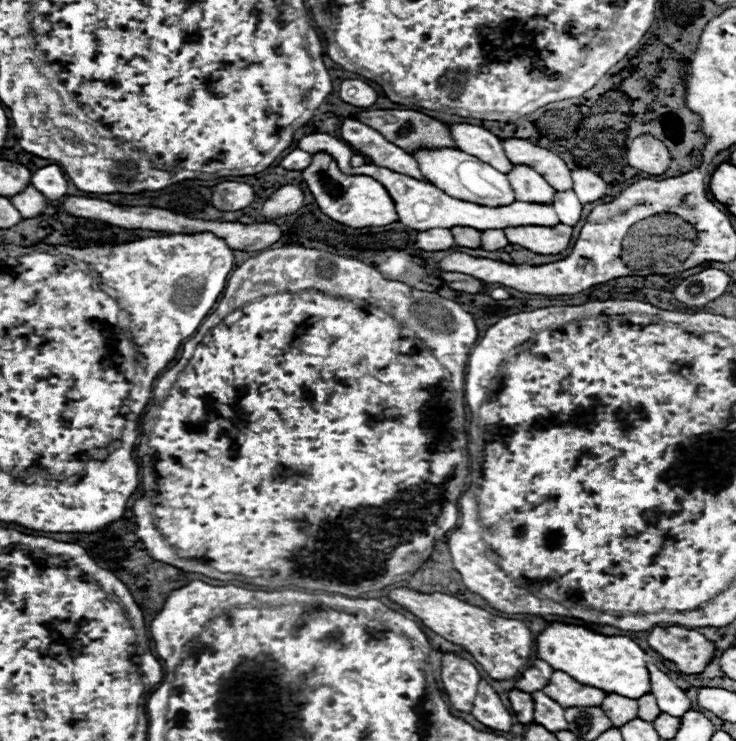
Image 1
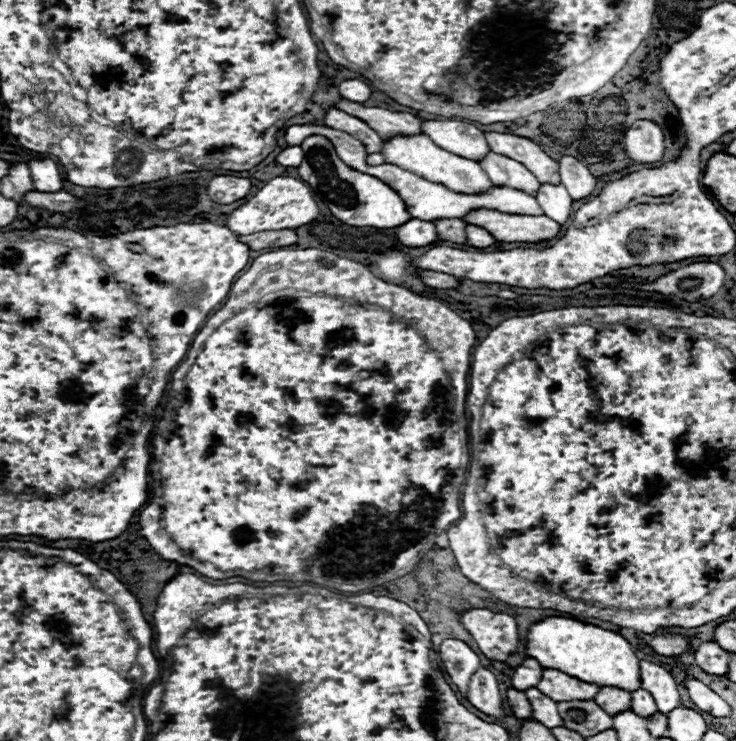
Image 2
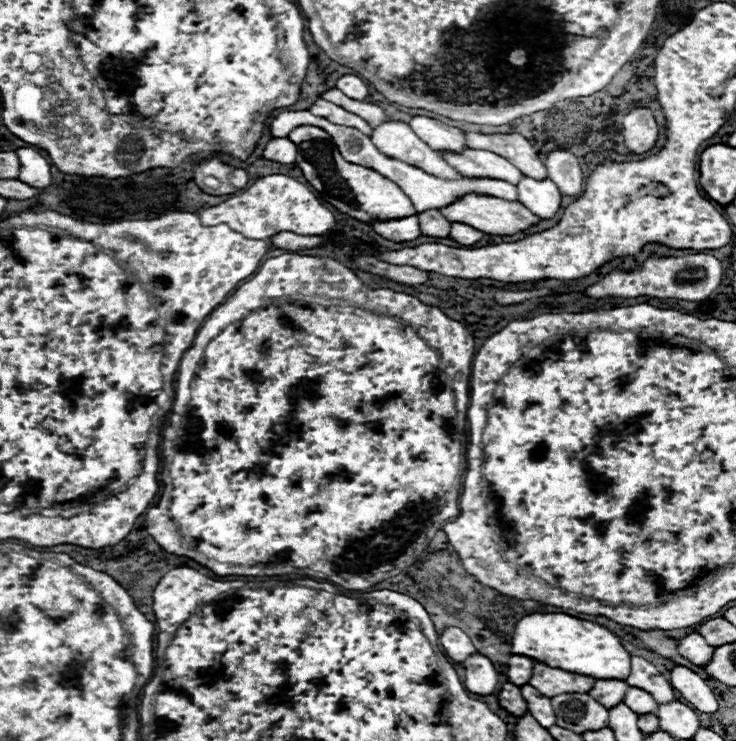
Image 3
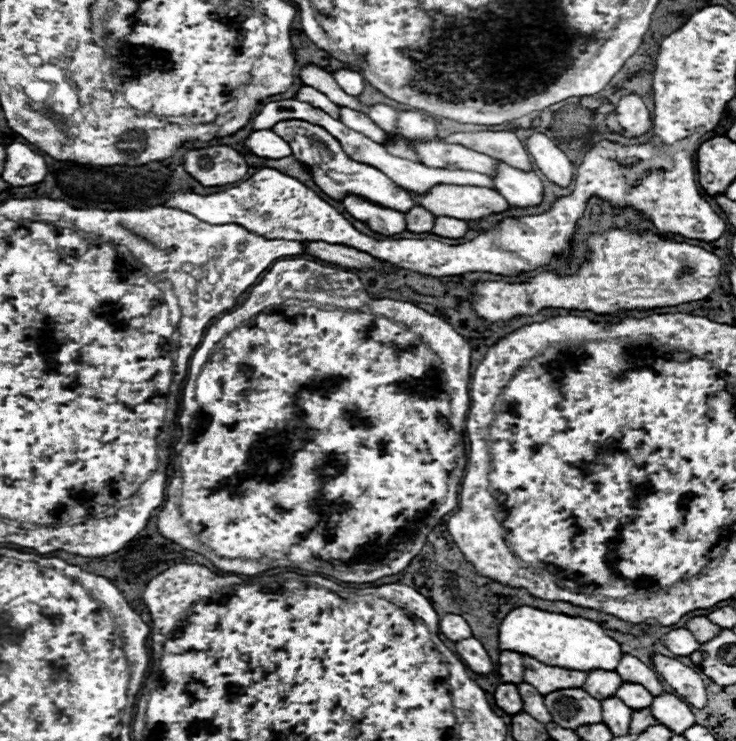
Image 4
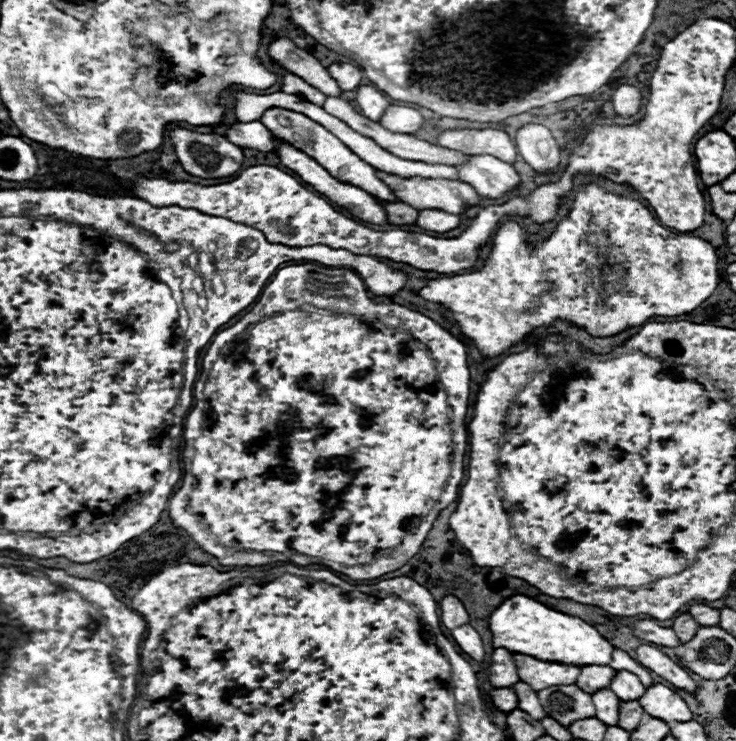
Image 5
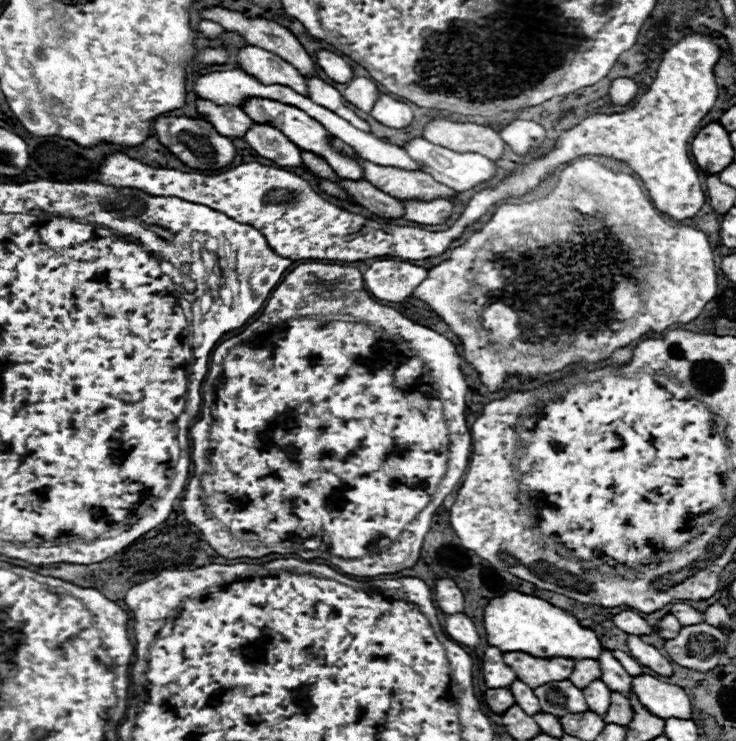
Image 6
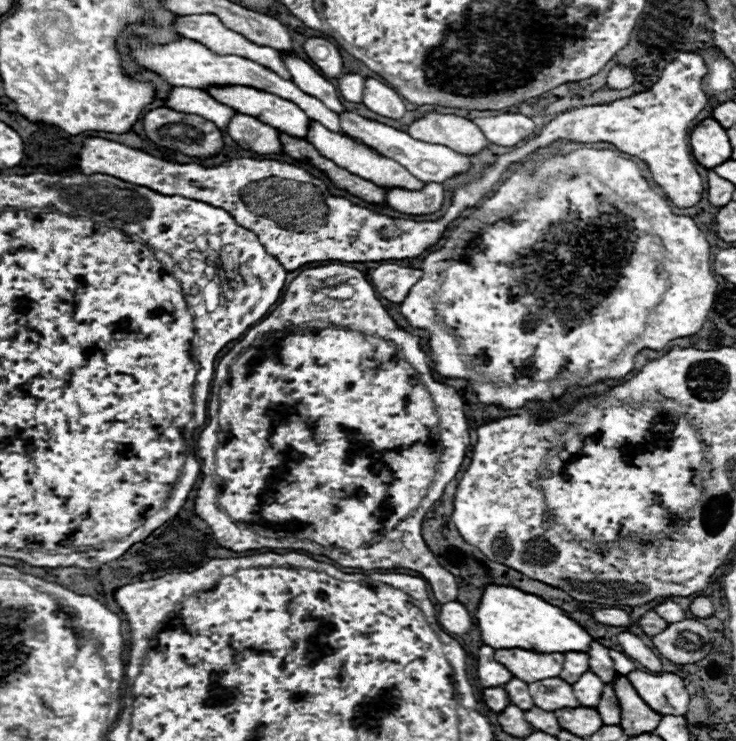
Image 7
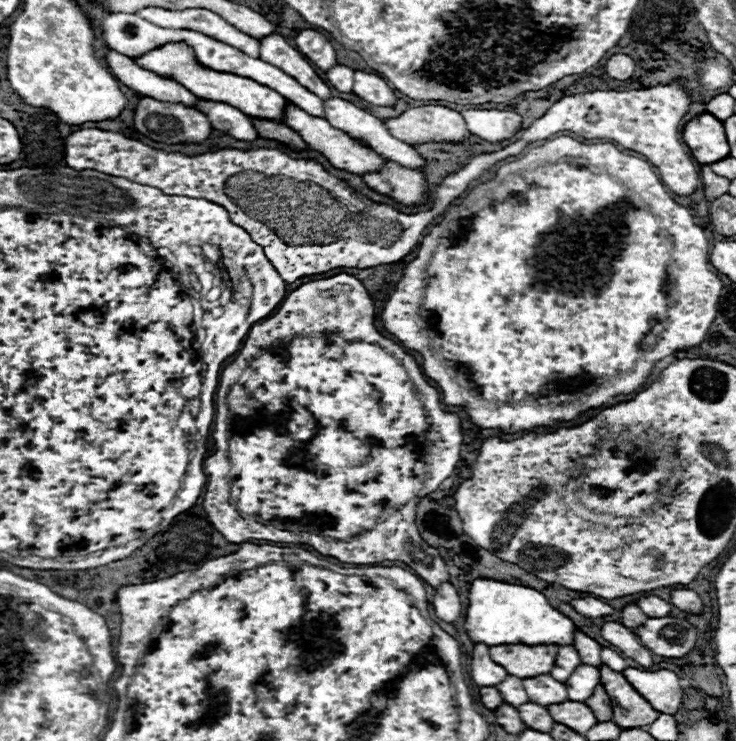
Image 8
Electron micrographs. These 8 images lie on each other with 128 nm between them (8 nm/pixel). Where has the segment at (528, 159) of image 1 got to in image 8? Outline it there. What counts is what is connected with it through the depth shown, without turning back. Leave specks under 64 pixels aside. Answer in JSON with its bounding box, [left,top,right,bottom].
[382,106,470,144]

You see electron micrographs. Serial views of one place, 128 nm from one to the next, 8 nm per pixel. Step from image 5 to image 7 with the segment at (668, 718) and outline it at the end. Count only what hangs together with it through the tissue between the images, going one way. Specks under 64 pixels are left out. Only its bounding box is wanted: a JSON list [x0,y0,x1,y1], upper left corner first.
[628,670,688,716]

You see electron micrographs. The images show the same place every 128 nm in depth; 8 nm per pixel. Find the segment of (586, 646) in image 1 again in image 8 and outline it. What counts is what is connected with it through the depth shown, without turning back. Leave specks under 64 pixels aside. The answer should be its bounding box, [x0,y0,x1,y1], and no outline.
[464,578,574,646]

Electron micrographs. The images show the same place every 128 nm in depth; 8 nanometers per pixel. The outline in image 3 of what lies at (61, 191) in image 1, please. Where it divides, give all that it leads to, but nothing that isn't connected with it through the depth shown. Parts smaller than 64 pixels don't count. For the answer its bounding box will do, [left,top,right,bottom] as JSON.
[16,148,52,188]

